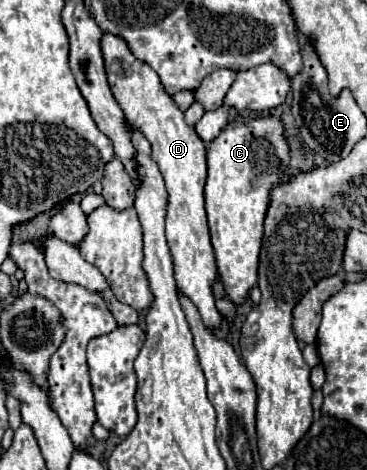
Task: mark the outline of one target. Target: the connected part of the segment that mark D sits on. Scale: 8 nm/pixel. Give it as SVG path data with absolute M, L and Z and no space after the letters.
M103 33L101 37L101 53L105 61L105 73L113 91L113 97L121 105L127 121L143 133L143 137L151 143L153 159L157 161L165 189L167 189L167 243L175 263L175 279L177 287L183 295L187 295L199 309L207 327L217 327L223 317L215 307L215 297L211 293L211 281L215 281L217 265L209 239L207 215L205 215L205 199L203 187L207 177L205 155L207 147L201 137L189 127L183 119L183 111L175 105L173 97L161 85L159 75L143 61L139 61L127 41L113 33Z

